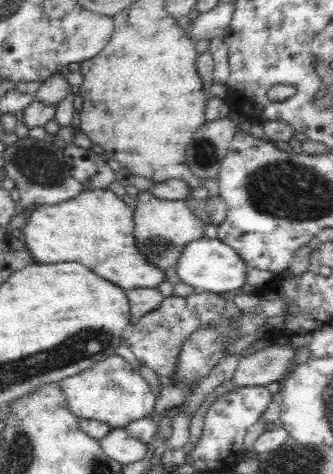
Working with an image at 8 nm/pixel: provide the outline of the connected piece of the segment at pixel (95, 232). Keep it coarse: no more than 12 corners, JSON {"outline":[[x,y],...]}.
{"outline":[[109,189],[26,212],[36,263],[157,288],[133,208]]}

